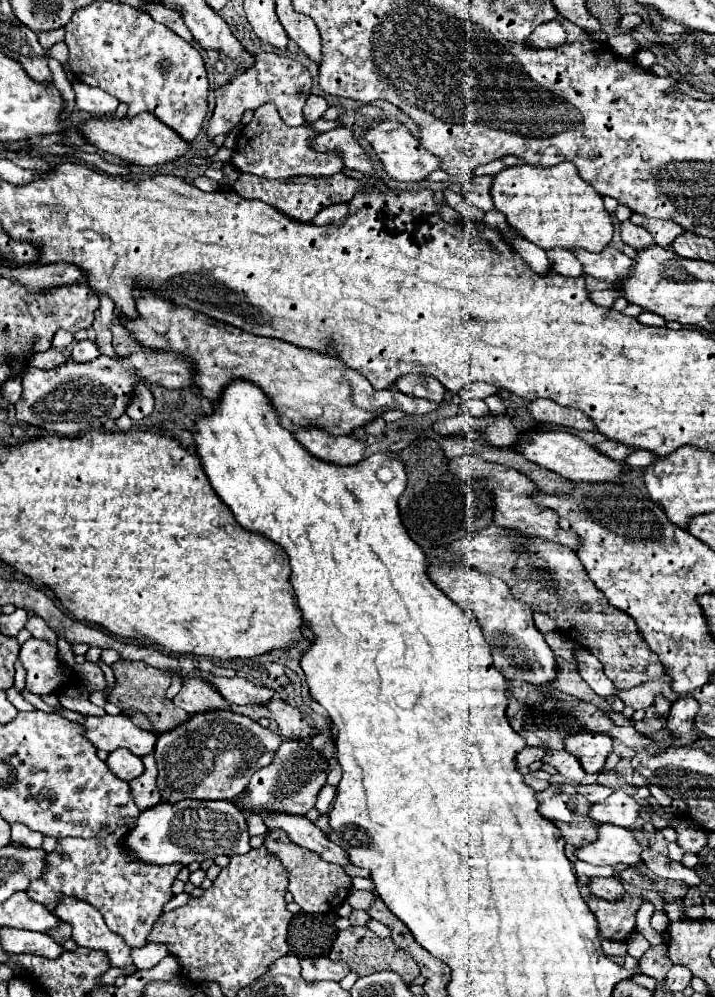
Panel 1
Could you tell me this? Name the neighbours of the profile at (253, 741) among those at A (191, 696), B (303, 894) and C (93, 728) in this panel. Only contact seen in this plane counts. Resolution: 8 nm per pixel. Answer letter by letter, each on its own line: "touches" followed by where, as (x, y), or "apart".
A: touches (209, 710)
B: apart
C: touches (156, 742)

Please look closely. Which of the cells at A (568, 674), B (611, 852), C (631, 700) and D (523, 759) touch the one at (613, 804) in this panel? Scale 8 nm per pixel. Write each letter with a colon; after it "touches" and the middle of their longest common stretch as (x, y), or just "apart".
A: apart
B: touches (617, 825)
C: apart
D: apart

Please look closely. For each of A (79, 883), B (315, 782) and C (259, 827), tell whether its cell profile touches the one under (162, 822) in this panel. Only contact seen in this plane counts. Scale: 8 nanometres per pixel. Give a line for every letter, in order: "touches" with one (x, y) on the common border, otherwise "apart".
A: touches (139, 860)
B: touches (240, 808)
C: touches (247, 825)

